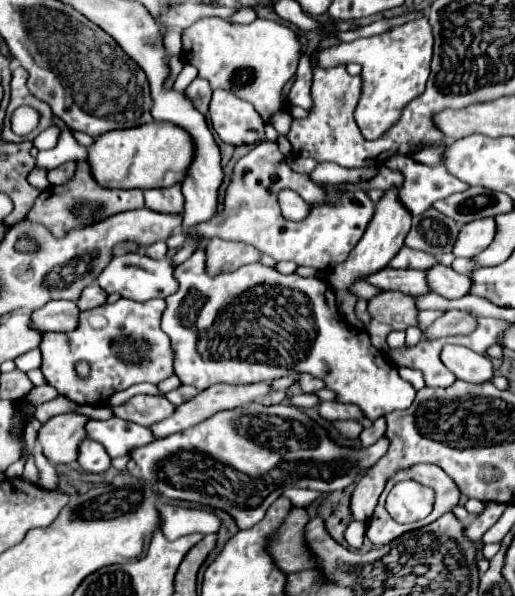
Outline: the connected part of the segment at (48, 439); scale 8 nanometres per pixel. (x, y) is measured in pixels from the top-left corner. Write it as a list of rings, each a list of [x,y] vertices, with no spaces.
[[[62,413],[48,419],[38,431],[38,443],[42,447],[44,457],[54,465],[75,462],[78,445],[86,437],[86,421],[88,419],[78,413]]]

